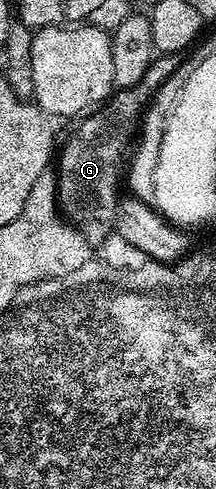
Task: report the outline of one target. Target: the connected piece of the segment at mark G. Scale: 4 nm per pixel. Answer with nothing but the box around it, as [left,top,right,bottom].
[57,53,192,263]

